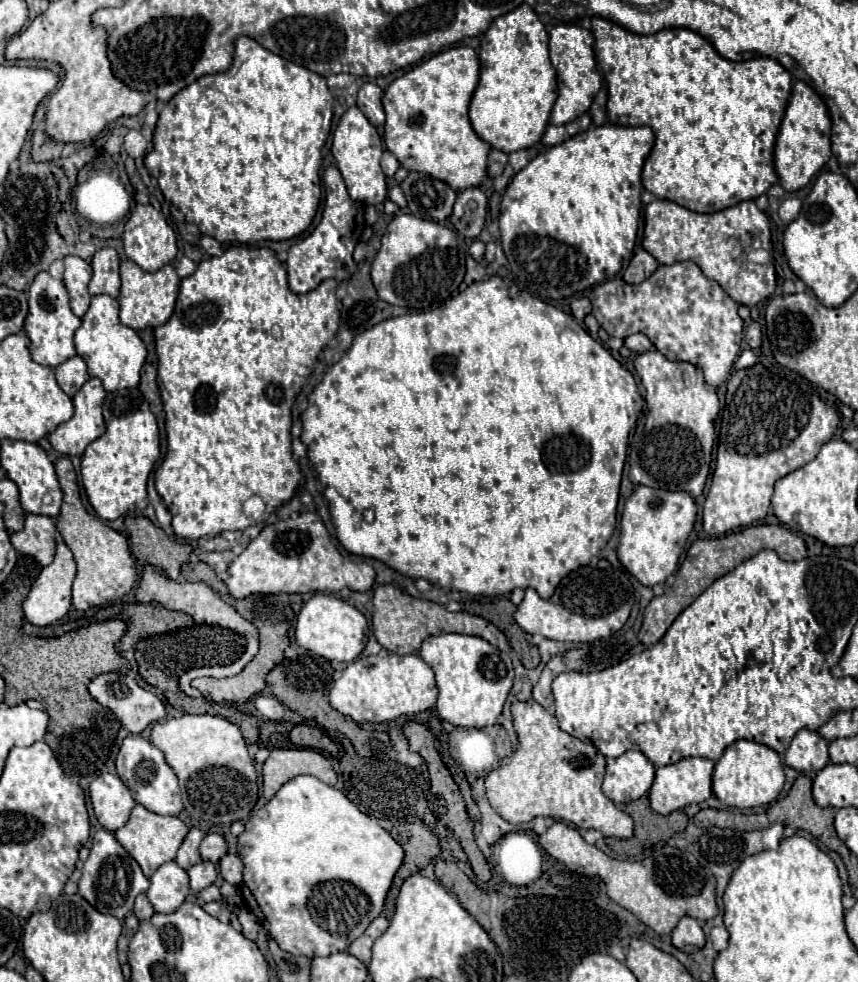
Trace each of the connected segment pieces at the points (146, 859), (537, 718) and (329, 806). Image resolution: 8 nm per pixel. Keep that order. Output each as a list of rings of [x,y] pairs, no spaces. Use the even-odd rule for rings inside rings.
[[[135,805],[131,811],[129,821],[115,831],[115,839],[127,849],[127,853],[141,865],[145,877],[151,877],[153,871],[175,859],[175,853],[179,849],[179,845],[183,843],[185,835],[187,835],[189,827],[179,819],[179,817],[165,817],[165,815],[155,815],[151,811],[147,811],[143,805]]]
[[[515,701],[511,703],[511,713],[513,713],[513,725],[519,737],[519,747],[513,755],[501,759],[501,765],[491,771],[485,777],[485,789],[487,789],[487,799],[491,807],[509,823],[529,823],[537,815],[541,817],[553,817],[559,821],[569,821],[579,829],[597,829],[605,837],[617,837],[617,839],[627,839],[633,835],[633,819],[617,809],[611,799],[607,799],[601,791],[603,775],[605,775],[605,757],[591,745],[585,743],[565,731],[559,729],[559,723],[553,713],[549,713],[545,707],[539,703],[529,703],[529,701]]]
[[[299,775],[299,777],[293,777],[291,781],[287,781],[279,791],[277,795],[267,803],[263,805],[247,823],[245,823],[245,831],[239,835],[239,843],[237,843],[237,849],[239,849],[239,857],[243,859],[243,883],[241,883],[241,895],[247,903],[247,907],[251,909],[251,913],[259,919],[259,923],[263,927],[267,927],[269,935],[277,941],[277,945],[287,951],[287,953],[293,953],[293,955],[307,955],[307,957],[327,957],[331,953],[337,953],[337,951],[347,951],[349,943],[353,939],[357,939],[359,935],[365,933],[365,929],[369,927],[369,923],[381,913],[383,909],[383,901],[385,901],[385,895],[389,891],[389,885],[393,881],[393,875],[397,873],[397,869],[401,867],[403,863],[403,851],[401,851],[401,845],[385,831],[381,829],[371,817],[363,815],[341,791],[337,791],[335,787],[319,781],[317,777],[313,775]]]

